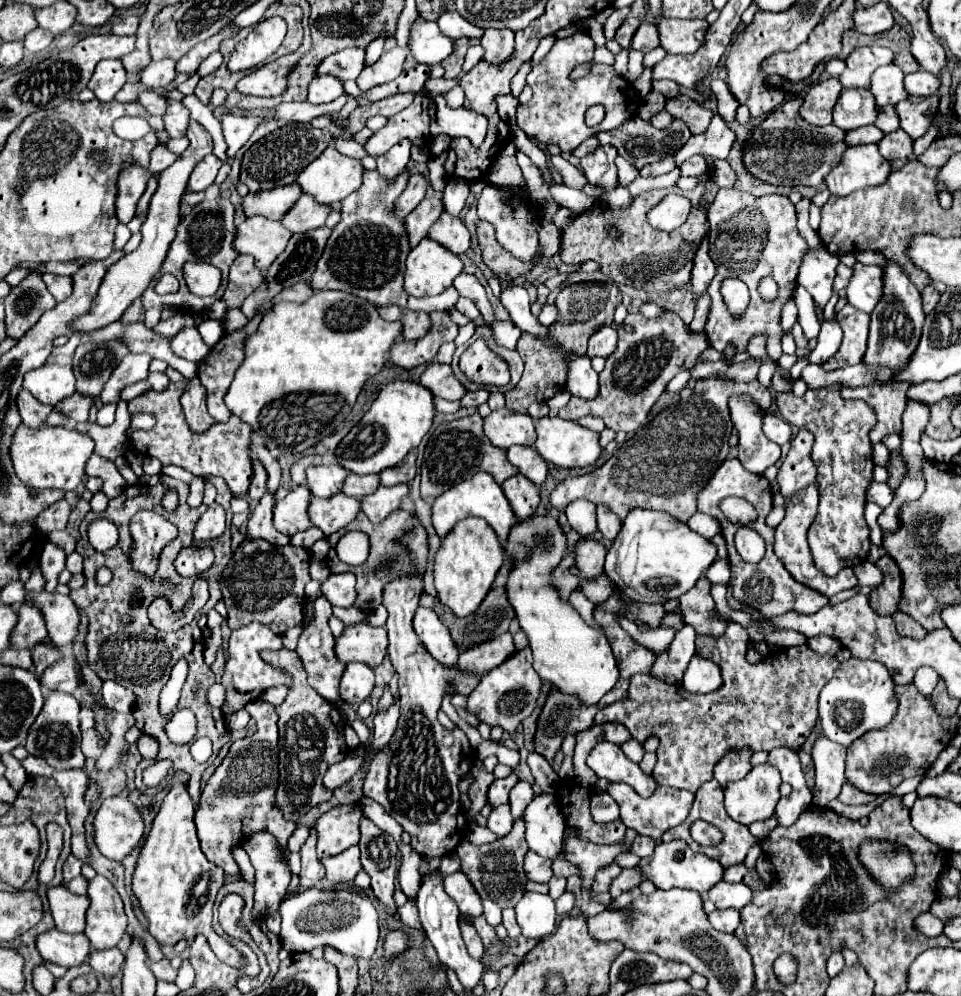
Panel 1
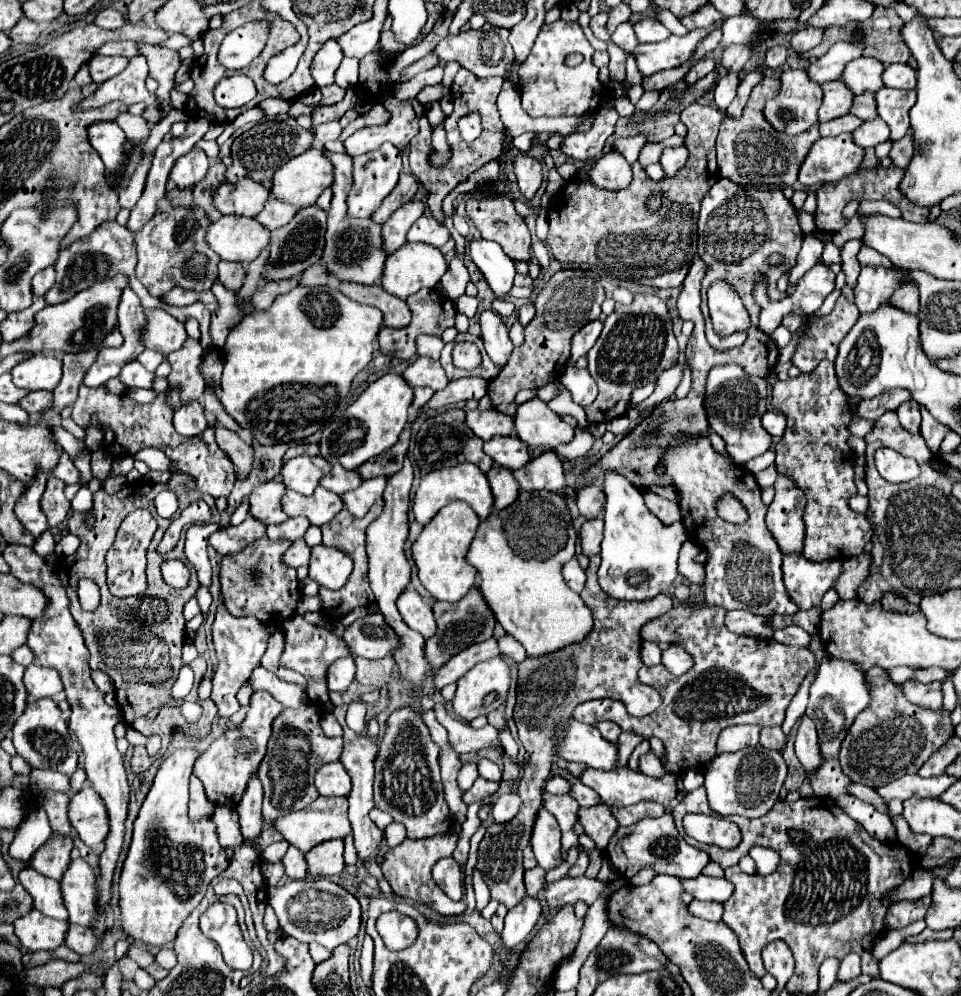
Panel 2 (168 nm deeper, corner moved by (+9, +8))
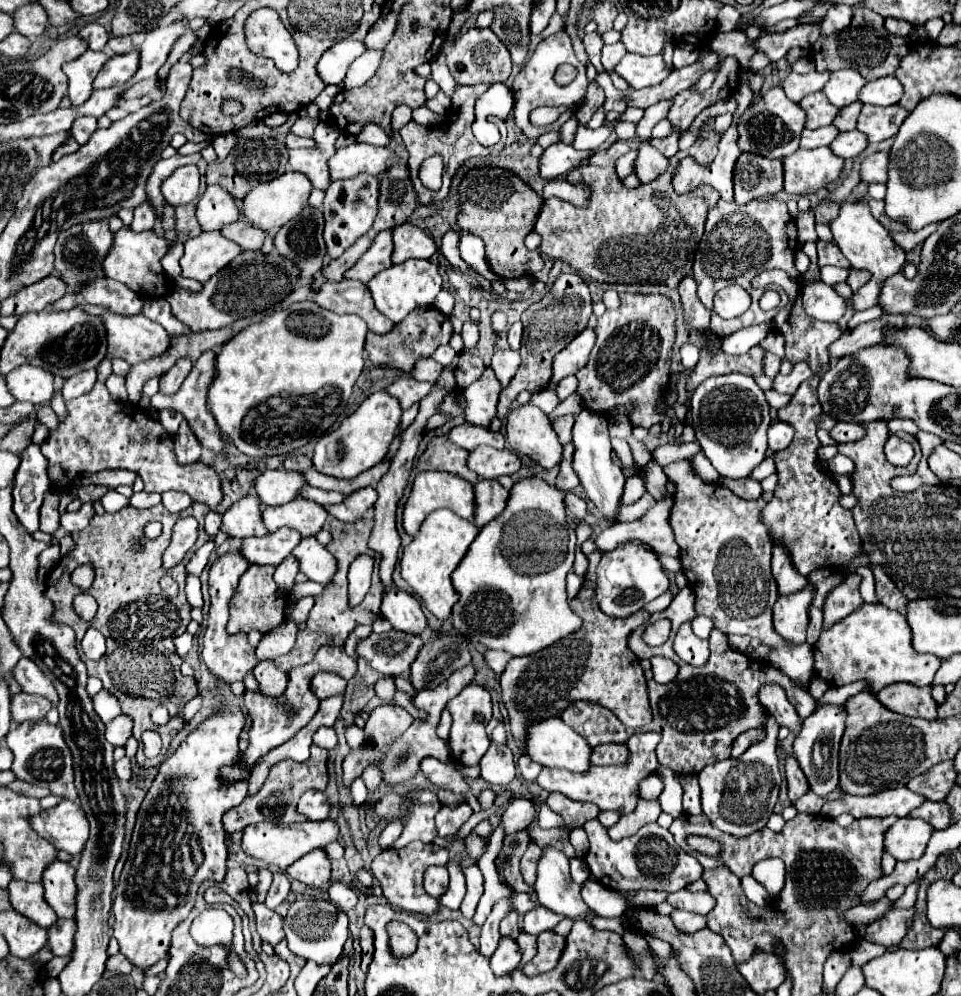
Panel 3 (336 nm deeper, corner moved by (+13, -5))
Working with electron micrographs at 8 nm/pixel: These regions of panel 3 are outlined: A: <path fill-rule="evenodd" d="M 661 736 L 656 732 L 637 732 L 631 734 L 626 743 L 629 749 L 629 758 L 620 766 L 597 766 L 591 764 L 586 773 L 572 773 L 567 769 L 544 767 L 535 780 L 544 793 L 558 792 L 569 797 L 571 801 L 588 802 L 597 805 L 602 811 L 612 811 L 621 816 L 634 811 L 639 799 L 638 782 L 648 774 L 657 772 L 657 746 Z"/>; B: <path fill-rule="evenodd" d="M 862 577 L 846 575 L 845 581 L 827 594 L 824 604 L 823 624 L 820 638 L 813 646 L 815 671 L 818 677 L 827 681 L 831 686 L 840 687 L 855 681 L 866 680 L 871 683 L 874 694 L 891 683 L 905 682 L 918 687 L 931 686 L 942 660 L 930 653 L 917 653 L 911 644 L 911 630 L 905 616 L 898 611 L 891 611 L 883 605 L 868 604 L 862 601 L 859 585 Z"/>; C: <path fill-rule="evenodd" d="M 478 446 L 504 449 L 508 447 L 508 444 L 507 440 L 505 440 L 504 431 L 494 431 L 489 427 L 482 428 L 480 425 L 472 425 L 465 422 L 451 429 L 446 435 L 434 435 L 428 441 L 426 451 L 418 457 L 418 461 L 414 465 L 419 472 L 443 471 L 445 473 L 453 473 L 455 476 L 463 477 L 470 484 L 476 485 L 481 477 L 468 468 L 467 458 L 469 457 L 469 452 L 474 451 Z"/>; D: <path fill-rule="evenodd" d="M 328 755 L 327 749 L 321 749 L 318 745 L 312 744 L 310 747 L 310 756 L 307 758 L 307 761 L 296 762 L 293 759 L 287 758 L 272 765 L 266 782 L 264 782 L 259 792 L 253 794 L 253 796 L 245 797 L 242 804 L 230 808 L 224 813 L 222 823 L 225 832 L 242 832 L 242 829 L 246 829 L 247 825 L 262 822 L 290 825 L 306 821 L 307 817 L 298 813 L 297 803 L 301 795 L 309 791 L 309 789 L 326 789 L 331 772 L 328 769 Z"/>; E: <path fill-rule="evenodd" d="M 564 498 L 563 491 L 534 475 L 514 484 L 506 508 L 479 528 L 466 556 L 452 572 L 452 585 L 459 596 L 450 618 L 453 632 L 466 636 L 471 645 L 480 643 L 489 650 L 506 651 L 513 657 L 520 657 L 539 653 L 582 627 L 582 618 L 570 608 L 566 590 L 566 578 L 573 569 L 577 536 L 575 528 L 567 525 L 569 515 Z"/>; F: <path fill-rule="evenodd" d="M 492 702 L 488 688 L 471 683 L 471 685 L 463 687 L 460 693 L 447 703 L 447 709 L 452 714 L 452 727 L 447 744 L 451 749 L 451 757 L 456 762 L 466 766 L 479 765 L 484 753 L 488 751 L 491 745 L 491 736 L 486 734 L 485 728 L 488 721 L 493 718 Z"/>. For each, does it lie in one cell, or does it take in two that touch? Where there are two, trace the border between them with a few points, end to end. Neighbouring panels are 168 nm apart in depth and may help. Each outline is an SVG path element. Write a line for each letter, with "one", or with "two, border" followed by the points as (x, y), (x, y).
A: one
B: two, border (863, 602), (859, 607), (823, 630)
C: two, border (447, 434), (454, 443), (468, 452)
D: one
E: one
F: one

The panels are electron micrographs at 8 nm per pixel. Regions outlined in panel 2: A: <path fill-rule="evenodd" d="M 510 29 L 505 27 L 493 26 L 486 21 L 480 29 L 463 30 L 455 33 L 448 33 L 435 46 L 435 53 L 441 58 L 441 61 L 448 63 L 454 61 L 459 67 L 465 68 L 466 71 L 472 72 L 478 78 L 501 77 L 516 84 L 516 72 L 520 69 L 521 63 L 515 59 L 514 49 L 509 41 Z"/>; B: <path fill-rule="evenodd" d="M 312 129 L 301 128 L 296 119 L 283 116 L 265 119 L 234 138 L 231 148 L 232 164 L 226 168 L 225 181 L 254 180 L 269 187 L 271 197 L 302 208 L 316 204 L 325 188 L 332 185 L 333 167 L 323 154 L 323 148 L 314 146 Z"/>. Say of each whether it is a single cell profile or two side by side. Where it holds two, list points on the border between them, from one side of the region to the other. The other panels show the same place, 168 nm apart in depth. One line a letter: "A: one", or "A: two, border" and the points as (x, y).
A: one
B: two, border (313, 146), (290, 157), (273, 174), (269, 186)

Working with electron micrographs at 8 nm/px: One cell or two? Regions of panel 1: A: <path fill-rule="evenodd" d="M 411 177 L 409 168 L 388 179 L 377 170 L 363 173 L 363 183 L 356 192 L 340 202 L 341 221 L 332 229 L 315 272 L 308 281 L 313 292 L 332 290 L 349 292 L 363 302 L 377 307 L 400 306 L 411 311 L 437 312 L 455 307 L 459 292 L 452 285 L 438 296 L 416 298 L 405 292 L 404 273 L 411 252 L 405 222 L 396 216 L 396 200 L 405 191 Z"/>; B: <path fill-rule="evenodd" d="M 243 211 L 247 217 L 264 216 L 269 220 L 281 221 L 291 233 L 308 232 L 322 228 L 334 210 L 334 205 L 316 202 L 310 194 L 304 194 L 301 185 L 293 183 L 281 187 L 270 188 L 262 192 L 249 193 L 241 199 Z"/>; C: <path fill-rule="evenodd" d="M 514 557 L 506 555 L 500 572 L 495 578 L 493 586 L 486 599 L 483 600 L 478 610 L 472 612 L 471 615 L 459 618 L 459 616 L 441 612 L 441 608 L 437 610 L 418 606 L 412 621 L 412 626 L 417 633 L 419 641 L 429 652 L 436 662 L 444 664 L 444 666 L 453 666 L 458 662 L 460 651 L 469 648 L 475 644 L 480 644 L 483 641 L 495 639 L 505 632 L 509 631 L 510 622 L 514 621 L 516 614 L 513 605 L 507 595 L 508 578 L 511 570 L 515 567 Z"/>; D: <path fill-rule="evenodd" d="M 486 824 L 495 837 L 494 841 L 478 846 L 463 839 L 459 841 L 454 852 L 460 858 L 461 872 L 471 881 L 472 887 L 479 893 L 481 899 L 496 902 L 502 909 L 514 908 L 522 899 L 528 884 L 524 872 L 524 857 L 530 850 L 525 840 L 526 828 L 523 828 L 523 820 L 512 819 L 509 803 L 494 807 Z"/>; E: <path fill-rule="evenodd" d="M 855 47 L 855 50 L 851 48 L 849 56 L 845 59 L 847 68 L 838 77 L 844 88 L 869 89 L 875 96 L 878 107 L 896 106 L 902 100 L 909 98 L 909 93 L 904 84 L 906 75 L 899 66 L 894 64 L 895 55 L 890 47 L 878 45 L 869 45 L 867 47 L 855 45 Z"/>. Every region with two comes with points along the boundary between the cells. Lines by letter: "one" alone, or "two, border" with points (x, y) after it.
A: one
B: two, border (303, 192), (290, 210), (279, 220)
C: two, border (436, 610), (452, 640), (461, 649)
D: two, border (514, 821), (511, 829), (505, 835), (495, 838)
E: two, border (893, 64), (888, 63), (880, 66), (870, 76), (868, 88)

